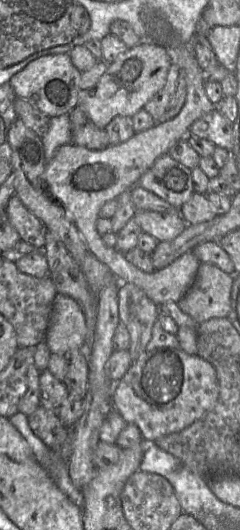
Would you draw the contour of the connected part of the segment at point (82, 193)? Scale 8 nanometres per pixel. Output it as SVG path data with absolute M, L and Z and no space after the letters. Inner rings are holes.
M155 18L148 22L147 40L163 45L171 64L176 64L184 75L186 100L180 112L171 120L156 122L152 128L135 133L127 141L109 145L102 150L89 150L73 143L63 145L46 164L43 174L46 192L69 214L88 250L107 265L119 281L122 270L128 269L128 261L123 253L103 242L96 228L99 209L107 201L116 199L122 192L137 185L141 176L157 158L167 154L177 141L188 136L190 126L195 120L217 108L206 95L203 69L199 66L191 45L176 40L169 23L164 18Z

